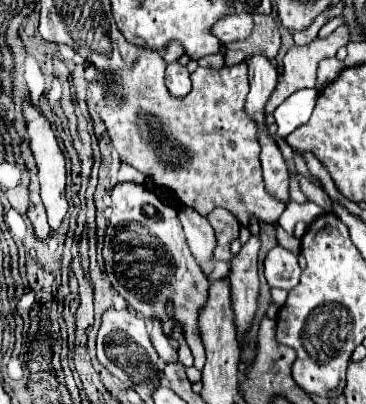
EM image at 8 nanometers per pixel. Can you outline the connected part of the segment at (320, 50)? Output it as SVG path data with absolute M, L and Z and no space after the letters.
M337 27L329 37L315 39L309 45L295 45L287 51L283 57L283 69L277 77L277 91L269 97L269 103L265 105L267 113L273 113L271 109L277 109L291 93L315 87L317 85L317 65L321 59L335 57L337 49L347 45L349 31L347 27Z

